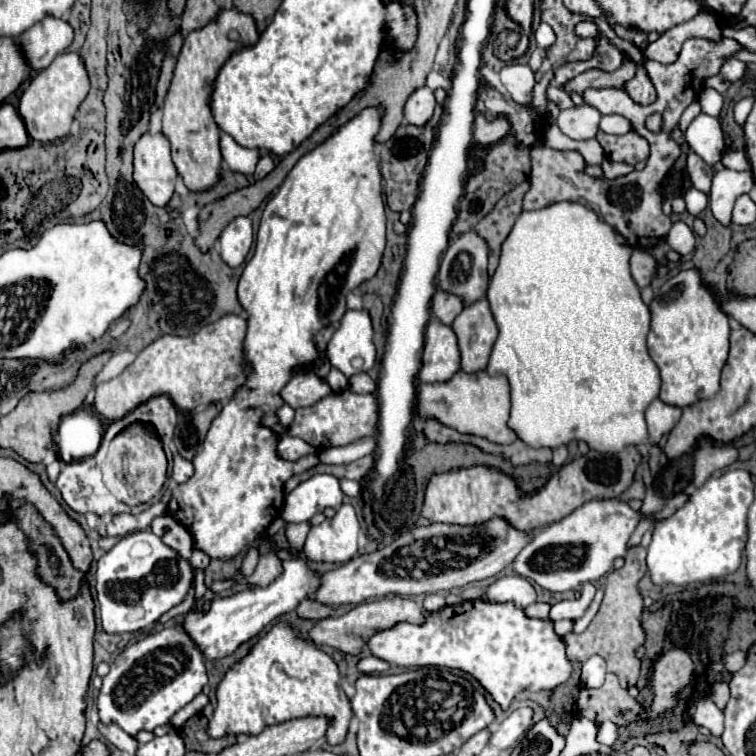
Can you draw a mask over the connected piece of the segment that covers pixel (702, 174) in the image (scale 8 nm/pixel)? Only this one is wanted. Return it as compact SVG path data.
M689 153L687 157L687 173L689 173L689 179L693 183L695 189L703 191L703 193L709 193L709 187L711 187L711 173L707 169L707 163L697 155L697 153Z

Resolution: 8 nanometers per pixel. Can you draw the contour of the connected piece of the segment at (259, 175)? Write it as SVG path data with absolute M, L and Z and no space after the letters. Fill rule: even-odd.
M263 153L261 155L261 159L259 159L259 163L257 163L257 169L255 169L255 179L265 179L271 171L275 169L275 163L273 163L273 159L271 159L271 155L269 153Z

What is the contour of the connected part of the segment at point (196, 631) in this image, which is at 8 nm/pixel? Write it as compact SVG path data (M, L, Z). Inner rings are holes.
M289 559L283 561L283 573L269 585L269 587L249 587L245 591L239 591L229 597L213 597L209 611L203 611L203 599L205 599L205 585L203 585L203 571L197 569L195 575L195 601L197 605L183 617L183 629L187 635L191 635L193 643L199 647L203 657L207 661L223 659L237 651L239 645L247 643L255 635L263 631L273 619L279 615L285 615L293 611L299 601L313 595L313 591L319 585L319 575L309 571L305 561L301 559Z

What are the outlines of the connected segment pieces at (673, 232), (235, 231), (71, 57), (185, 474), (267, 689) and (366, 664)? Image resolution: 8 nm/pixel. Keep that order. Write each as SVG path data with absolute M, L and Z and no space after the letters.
M673 223L673 227L667 233L667 243L673 251L687 255L695 247L695 235L685 223Z
M247 217L233 219L219 237L221 243L221 257L229 267L239 267L253 245L253 225Z
M77 53L57 55L55 61L47 69L39 71L31 79L29 87L21 95L19 115L23 117L29 135L41 143L67 137L71 131L71 123L75 119L77 107L85 99L87 91L89 91L89 79L87 79L87 71L81 57Z
M175 455L175 459L173 459L173 481L185 483L191 475L193 475L193 463L183 459L181 455Z
M277 623L265 637L261 637L249 651L249 655L233 665L223 681L217 687L217 707L215 715L207 725L207 737L225 737L225 735L259 735L265 727L279 725L291 719L301 719L301 717L319 717L323 715L329 721L325 741L329 745L339 745L345 741L349 723L353 717L351 705L343 689L339 687L339 669L335 661L319 651L313 643L305 641L303 637L297 635L295 629L291 629L285 623Z
M361 657L359 663L357 663L357 669L361 673L381 673L381 671L389 669L389 663L381 661L377 657Z

